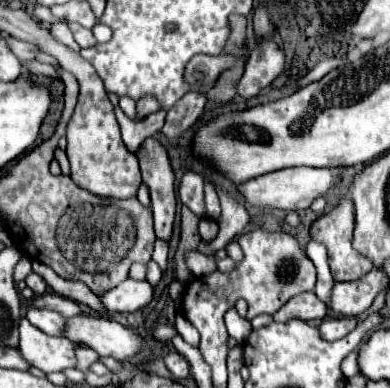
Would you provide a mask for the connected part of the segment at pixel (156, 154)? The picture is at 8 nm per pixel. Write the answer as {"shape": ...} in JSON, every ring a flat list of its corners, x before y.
{"shape":[[148,137,136,151,136,157,140,161,142,181,150,191,156,237,168,241,174,225,174,213,176,213,174,171,170,167,168,153,160,141]]}

